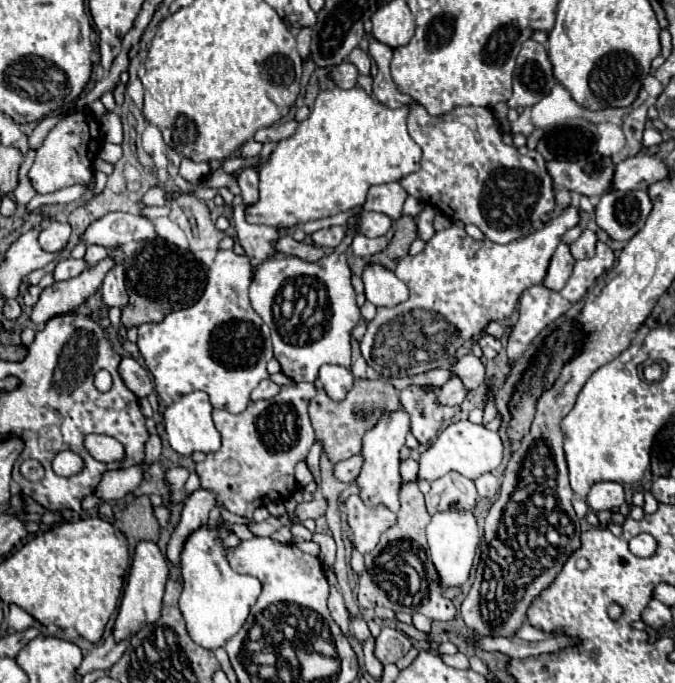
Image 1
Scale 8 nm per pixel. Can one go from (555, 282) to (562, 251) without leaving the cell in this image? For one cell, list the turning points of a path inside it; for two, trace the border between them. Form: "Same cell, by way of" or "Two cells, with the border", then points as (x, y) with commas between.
Same cell, by way of (561, 267)

